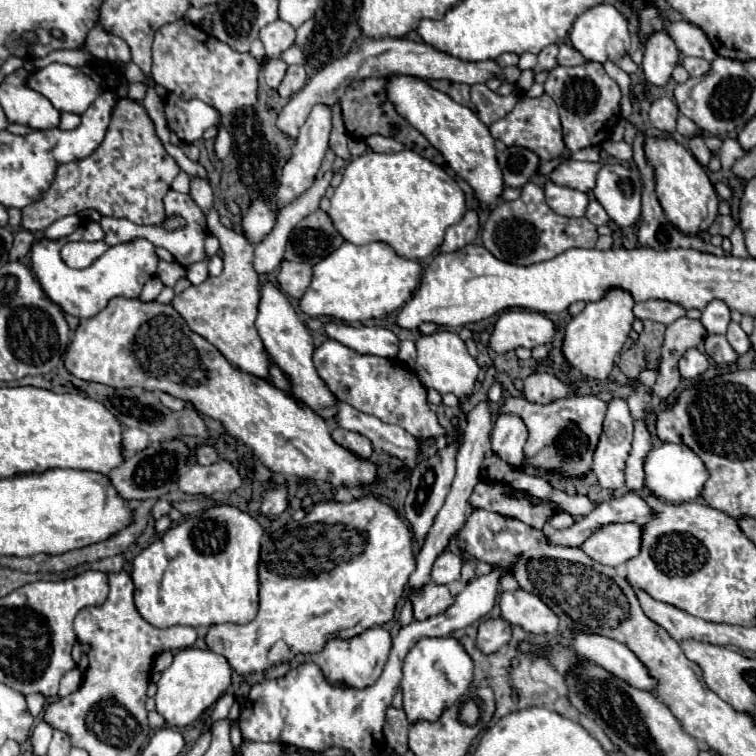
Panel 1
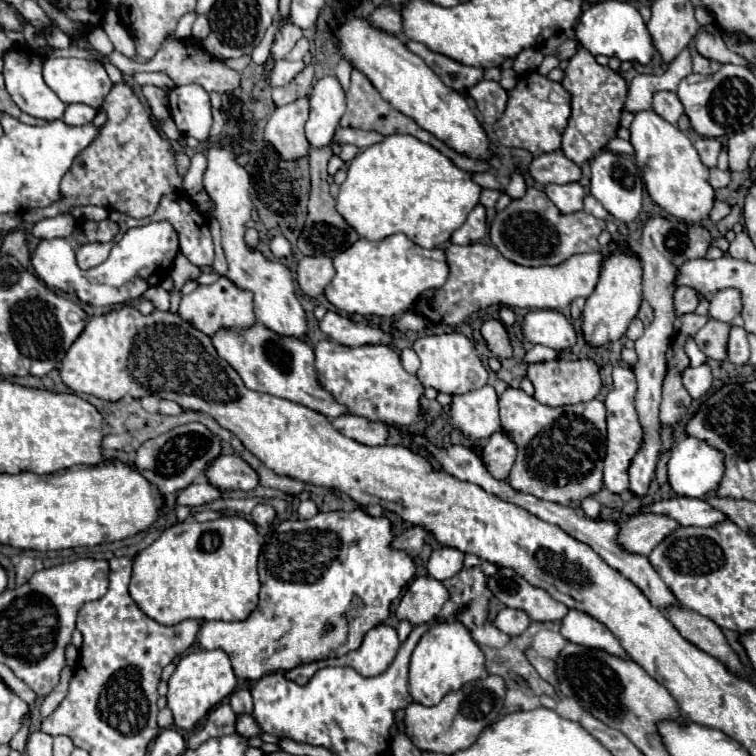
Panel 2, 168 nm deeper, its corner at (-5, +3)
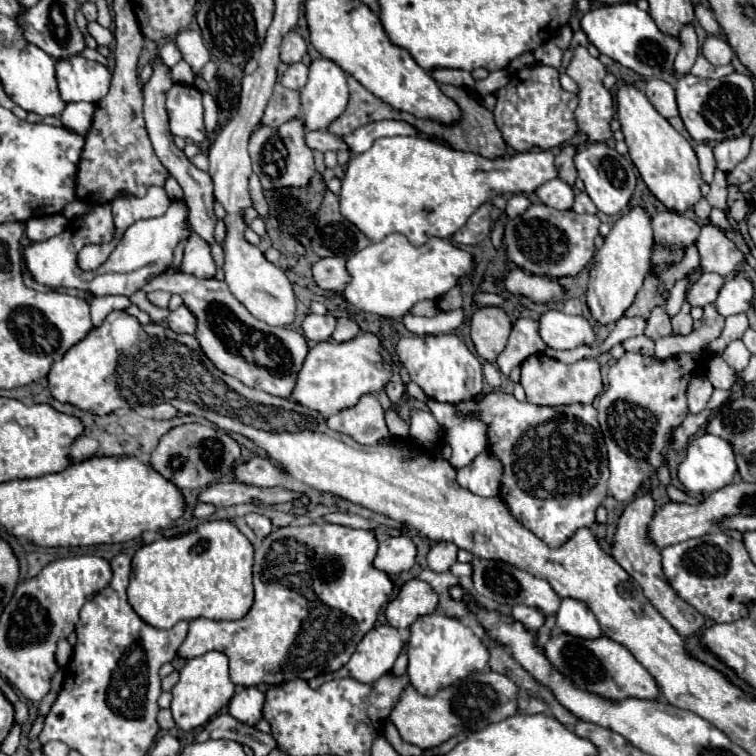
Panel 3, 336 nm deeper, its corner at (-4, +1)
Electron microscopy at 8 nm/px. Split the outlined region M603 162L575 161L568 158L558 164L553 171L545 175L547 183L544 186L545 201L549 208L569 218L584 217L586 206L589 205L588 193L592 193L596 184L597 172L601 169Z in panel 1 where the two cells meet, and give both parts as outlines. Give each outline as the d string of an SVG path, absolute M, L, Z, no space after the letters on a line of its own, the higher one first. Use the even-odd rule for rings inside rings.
M566 158L553 171L549 171L545 178L548 182L557 184L557 186L592 193L596 184L597 172L601 169L601 165L603 165L603 162L579 162Z
M548 182L544 186L545 201L549 208L569 218L584 217L586 206L589 205L588 193L580 192L574 188L557 186L553 182Z

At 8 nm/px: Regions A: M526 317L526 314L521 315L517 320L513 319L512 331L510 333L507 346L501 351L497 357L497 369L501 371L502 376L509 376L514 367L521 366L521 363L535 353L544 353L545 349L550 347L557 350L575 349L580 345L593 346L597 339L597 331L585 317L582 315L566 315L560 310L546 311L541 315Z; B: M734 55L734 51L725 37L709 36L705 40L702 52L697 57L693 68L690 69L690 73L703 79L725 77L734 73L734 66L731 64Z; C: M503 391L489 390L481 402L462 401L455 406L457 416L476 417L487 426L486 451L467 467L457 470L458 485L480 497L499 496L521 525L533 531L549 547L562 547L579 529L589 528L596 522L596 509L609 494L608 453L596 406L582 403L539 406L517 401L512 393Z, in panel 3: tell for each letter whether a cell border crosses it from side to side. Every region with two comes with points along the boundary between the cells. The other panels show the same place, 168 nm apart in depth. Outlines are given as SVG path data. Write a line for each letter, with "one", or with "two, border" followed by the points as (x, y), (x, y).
A: two, border (538, 317), (538, 332), (547, 347)
B: two, border (701, 54), (712, 64), (730, 64)
C: two, border (486, 451), (498, 460), (502, 468), (498, 495)

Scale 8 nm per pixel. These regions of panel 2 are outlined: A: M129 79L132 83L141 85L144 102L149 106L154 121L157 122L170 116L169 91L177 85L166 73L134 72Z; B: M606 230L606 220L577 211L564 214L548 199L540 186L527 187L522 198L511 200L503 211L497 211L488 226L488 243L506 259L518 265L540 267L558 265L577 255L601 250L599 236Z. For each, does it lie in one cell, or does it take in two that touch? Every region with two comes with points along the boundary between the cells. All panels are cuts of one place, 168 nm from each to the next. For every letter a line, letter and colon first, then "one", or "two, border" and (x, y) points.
A: two, border (141, 85), (153, 84), (168, 92)
B: one

